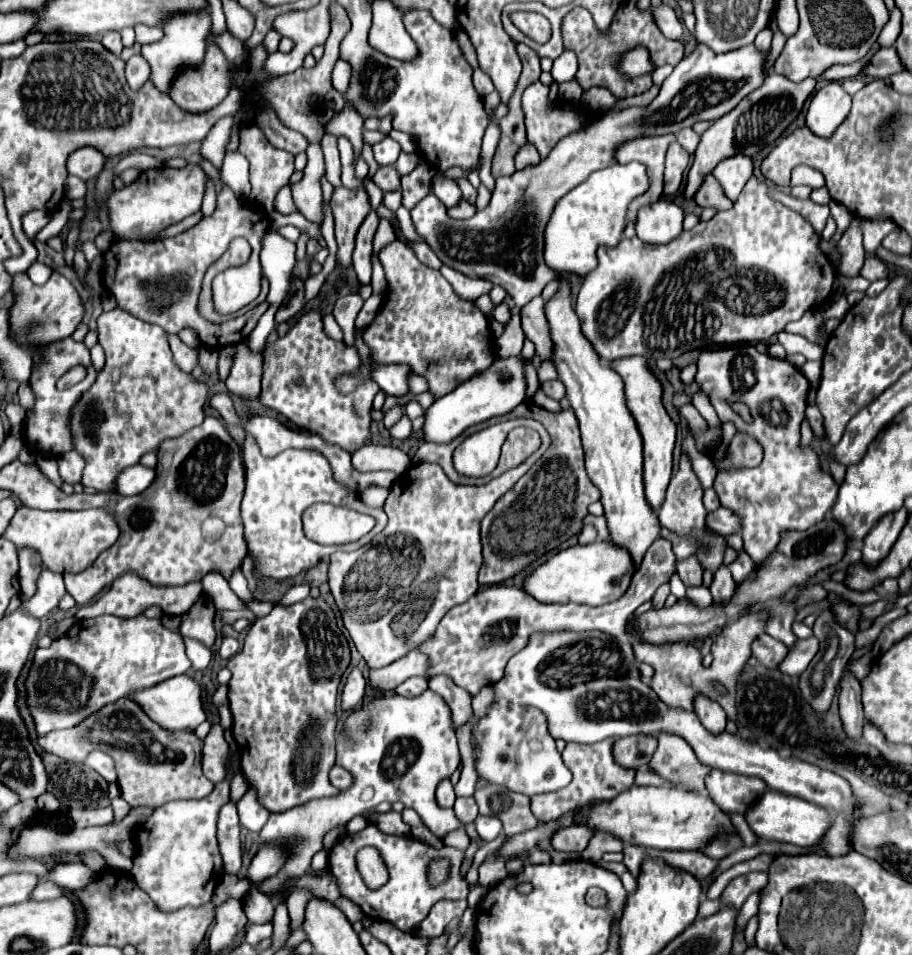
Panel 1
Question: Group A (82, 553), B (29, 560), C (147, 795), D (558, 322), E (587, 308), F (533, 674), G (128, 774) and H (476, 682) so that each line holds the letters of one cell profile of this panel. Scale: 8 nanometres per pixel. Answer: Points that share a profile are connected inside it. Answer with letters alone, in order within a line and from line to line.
A
B
C G
D
E
F
H

